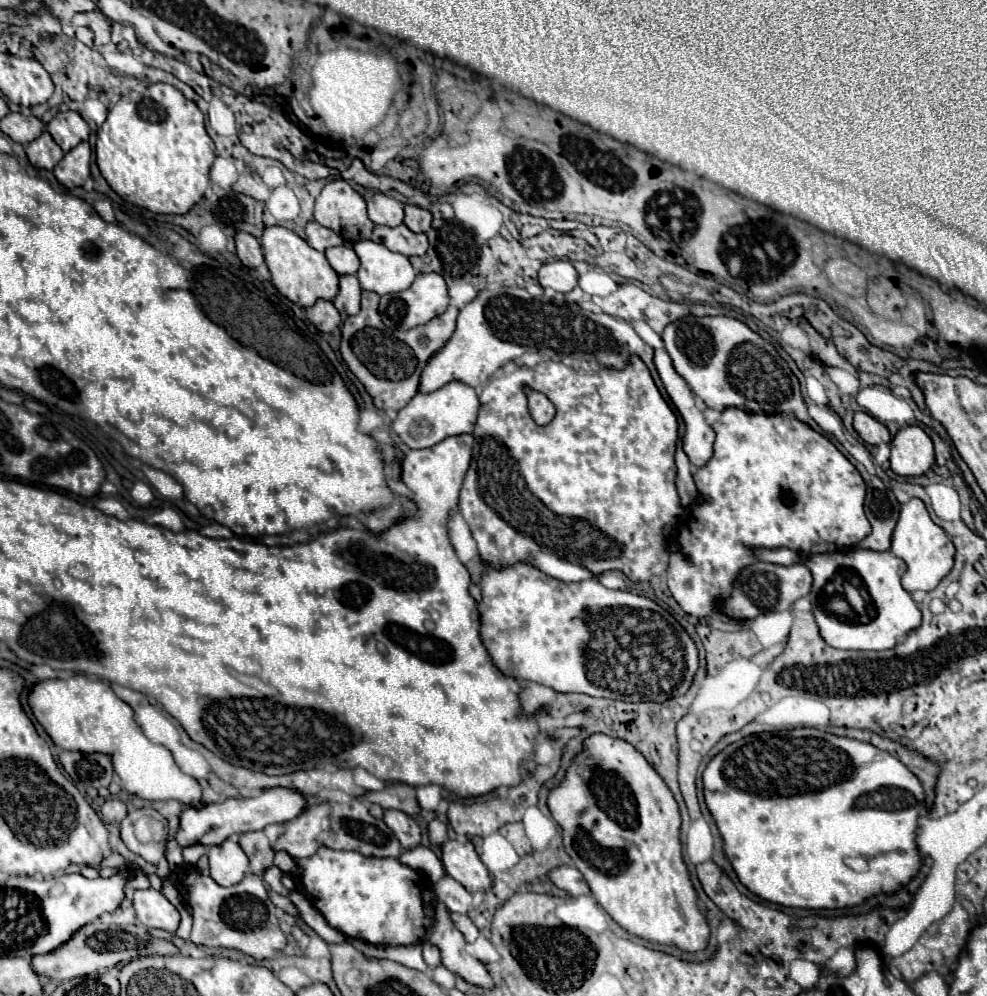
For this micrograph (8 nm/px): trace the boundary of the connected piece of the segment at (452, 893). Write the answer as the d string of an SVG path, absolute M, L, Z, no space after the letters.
M444 875L440 881L434 883L434 893L436 899L446 905L448 911L452 913L472 913L472 893L466 891L460 883L456 883L452 877Z

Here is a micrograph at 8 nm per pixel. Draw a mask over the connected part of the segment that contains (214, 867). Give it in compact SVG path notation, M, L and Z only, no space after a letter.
M224 839L222 843L212 845L208 849L208 861L210 861L210 877L224 887L240 883L250 869L246 853L232 839Z

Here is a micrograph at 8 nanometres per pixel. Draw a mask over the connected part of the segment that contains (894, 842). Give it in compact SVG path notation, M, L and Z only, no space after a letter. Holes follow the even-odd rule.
M790 729L790 731L778 731L778 733L760 733L744 737L732 745L728 745L724 751L720 751L712 761L706 765L702 773L704 781L704 801L706 807L722 835L724 851L728 861L732 863L740 883L754 895L778 903L784 907L802 907L802 909L840 909L840 907L852 907L868 899L876 893L892 893L898 887L906 885L910 877L916 875L922 859L916 851L916 829L918 829L918 807L924 807L924 791L920 781L892 755L886 751L880 751L878 747L872 747L870 743L860 743L846 737L836 737L818 729ZM854 855L866 861L866 871L854 871L848 865L844 865L842 857Z

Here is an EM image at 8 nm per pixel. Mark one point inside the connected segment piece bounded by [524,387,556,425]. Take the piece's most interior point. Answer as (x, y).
(541, 409)

